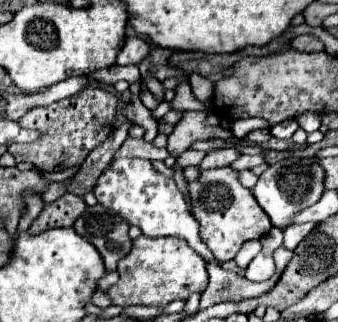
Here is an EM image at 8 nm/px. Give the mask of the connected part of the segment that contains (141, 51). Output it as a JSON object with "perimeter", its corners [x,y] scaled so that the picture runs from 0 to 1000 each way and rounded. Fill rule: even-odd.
{"perimeter":[[[405,112],[376,118],[364,155],[346,174],[346,199],[370,205],[370,199],[411,199],[429,174],[441,168],[441,137]]]}

